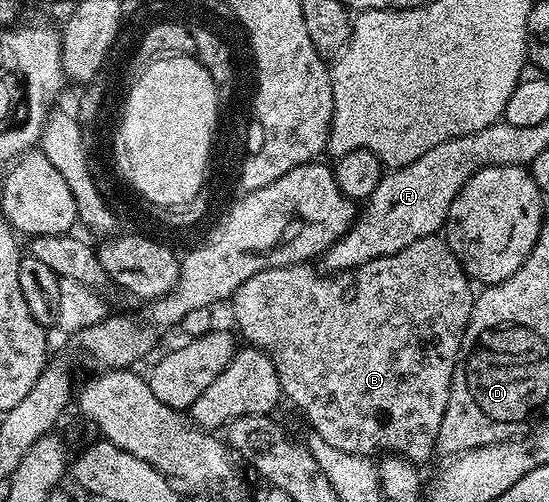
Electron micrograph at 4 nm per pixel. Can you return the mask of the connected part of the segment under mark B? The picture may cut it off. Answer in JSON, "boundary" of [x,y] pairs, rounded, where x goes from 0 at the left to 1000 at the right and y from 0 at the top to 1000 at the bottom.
{"boundary":[[[781,468],[774,476],[756,480],[749,488],[741,488],[741,496],[727,496],[727,504],[718,508],[707,508],[705,512],[694,512],[690,516],[678,516],[672,524],[663,524],[656,534],[648,538],[645,548],[650,548],[643,556],[643,574],[638,576],[636,588],[628,588],[623,596],[612,596],[607,590],[607,564],[599,556],[583,556],[574,542],[568,540],[568,530],[563,528],[536,528],[532,532],[488,532],[483,540],[464,544],[457,554],[450,558],[443,568],[435,568],[435,576],[428,586],[421,590],[421,604],[424,604],[424,627],[432,633],[432,651],[439,657],[439,667],[446,673],[444,681],[454,687],[481,687],[485,693],[499,697],[508,703],[512,715],[508,723],[508,735],[512,741],[512,757],[517,781],[523,785],[523,795],[528,795],[559,833],[565,835],[568,857],[574,857],[588,871],[588,878],[596,878],[599,886],[617,894],[619,898],[638,898],[641,906],[654,906],[659,902],[676,902],[683,890],[701,890],[699,896],[716,900],[721,906],[729,906],[754,924],[767,926],[767,920],[780,910],[781,904],[791,904],[796,888],[796,873],[800,871],[800,847],[807,847],[807,823],[814,815],[814,799],[818,797],[818,777],[825,765],[825,739],[832,731],[832,713],[840,701],[840,681],[847,669],[847,657],[854,645],[854,633],[858,631],[858,616],[862,614],[862,598],[865,594],[865,578],[862,580],[863,566],[858,562],[852,548],[847,546],[845,536],[840,532],[836,518],[825,510],[825,500],[820,496],[818,486],[811,482],[809,474],[796,468]]]}

